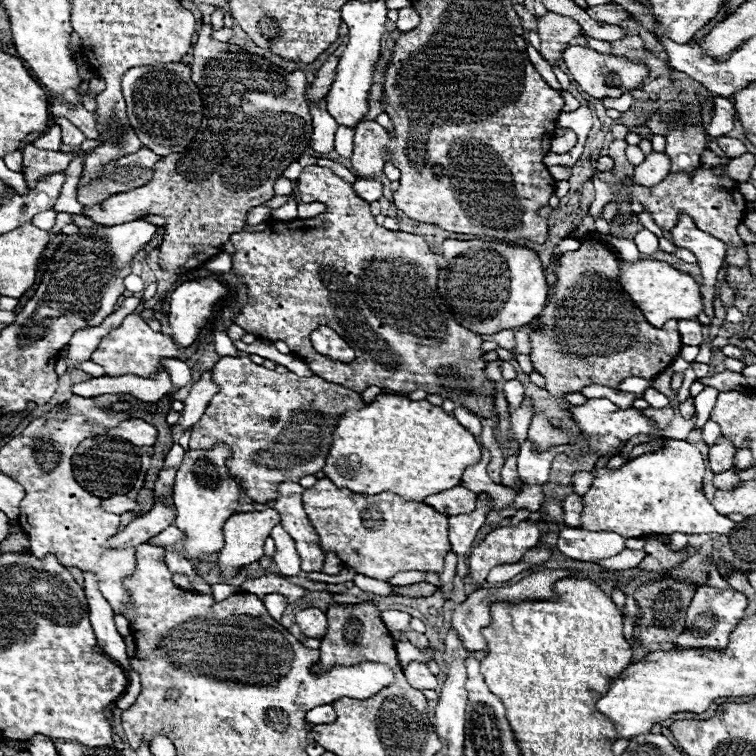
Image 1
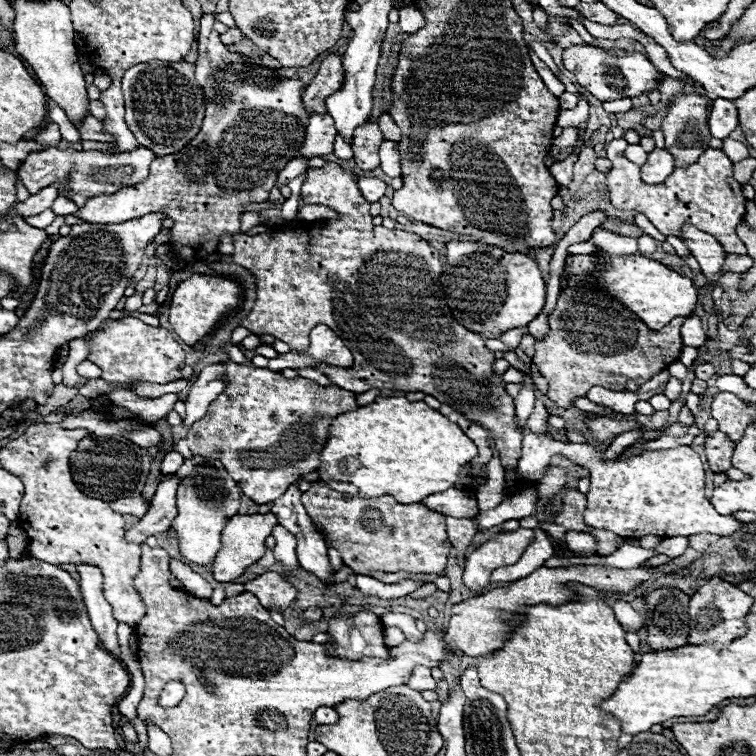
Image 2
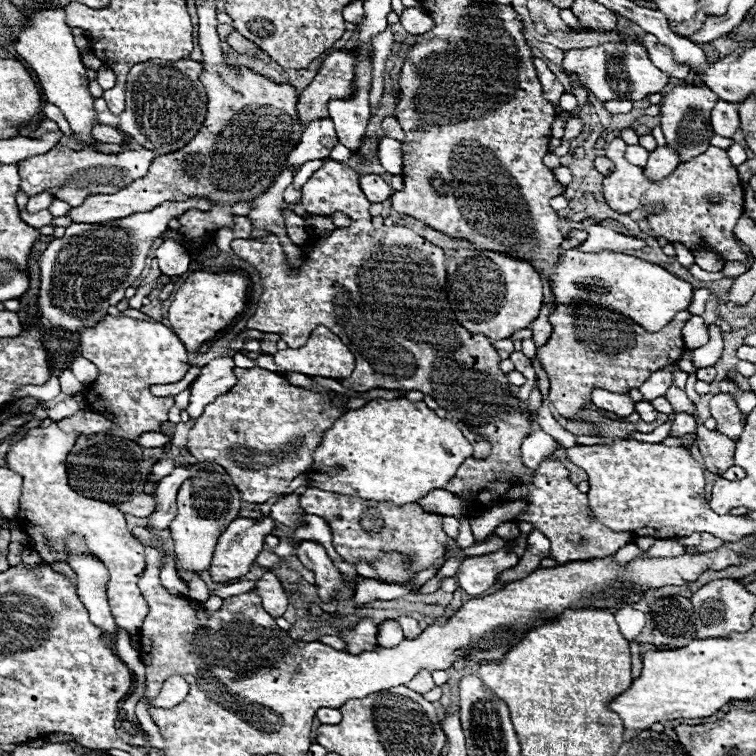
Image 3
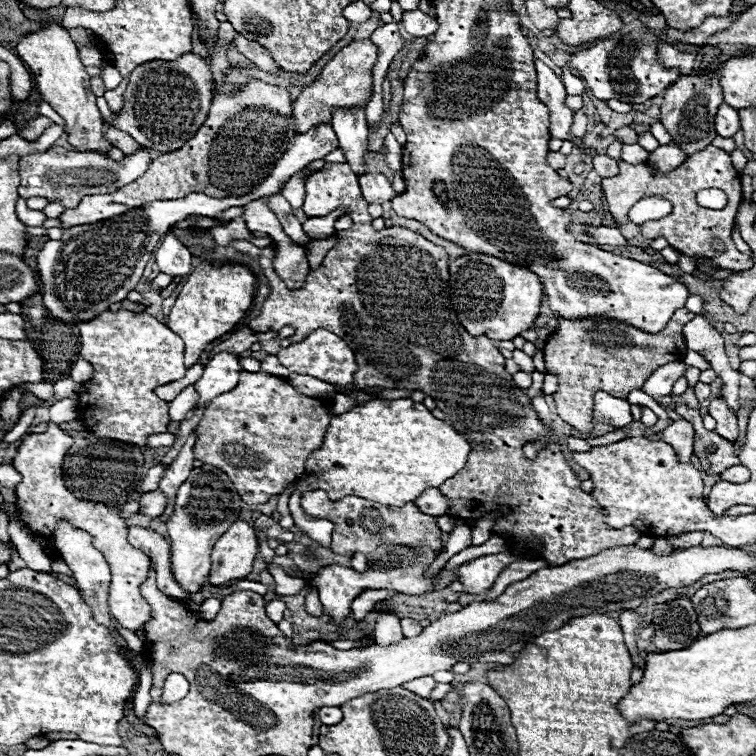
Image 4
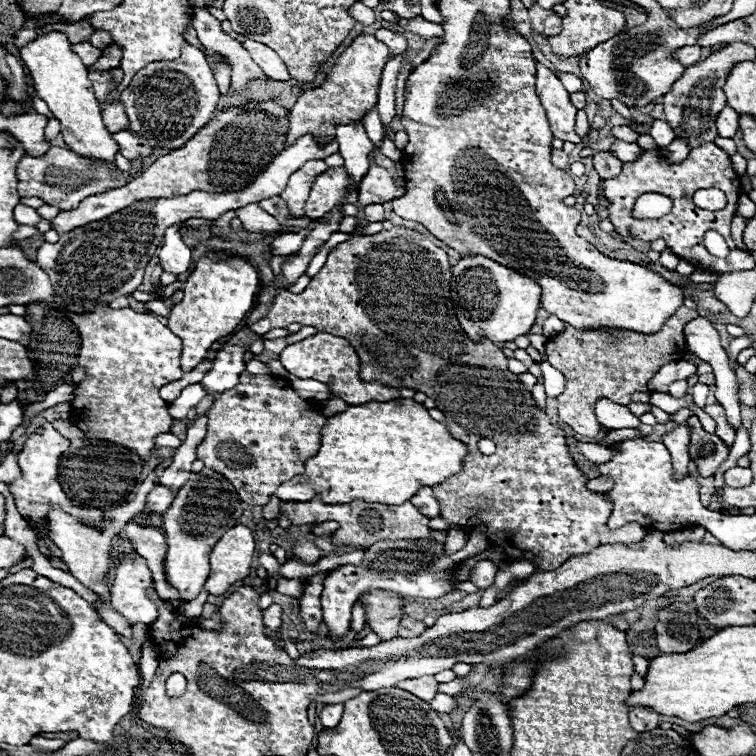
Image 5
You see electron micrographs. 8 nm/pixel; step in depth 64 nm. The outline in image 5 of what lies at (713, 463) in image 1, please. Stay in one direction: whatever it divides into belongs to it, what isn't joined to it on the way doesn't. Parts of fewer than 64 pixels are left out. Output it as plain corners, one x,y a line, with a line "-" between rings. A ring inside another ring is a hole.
690,416
686,420
686,424
690,426
690,458
696,462
698,466
698,474
700,476
714,476
714,472
726,462
730,448
716,436
716,434
708,434
698,416

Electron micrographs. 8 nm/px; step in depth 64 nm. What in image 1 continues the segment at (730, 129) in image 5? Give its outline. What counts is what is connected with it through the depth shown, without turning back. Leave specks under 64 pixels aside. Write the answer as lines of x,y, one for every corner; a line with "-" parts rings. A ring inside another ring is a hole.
716,98
716,114
712,116
712,122
708,126
708,134
714,138
724,136
734,128
734,104
728,98

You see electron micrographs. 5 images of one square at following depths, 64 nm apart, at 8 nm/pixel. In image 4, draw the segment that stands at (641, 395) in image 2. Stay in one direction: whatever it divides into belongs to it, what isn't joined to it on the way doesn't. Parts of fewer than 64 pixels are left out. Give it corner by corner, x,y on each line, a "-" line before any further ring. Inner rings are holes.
670,362
658,370
654,370
654,374
648,378
648,382
642,386
642,392
646,392
652,398
660,398
660,396
670,396
672,392
672,384
684,376
686,366
682,362

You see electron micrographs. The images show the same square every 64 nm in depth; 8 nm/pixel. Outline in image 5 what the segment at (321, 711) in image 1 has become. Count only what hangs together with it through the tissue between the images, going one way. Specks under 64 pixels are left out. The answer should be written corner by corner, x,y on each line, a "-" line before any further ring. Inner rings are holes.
332,704
332,706
324,706
320,712
320,722
324,724
324,728
334,728
338,726
340,718
342,718
342,704

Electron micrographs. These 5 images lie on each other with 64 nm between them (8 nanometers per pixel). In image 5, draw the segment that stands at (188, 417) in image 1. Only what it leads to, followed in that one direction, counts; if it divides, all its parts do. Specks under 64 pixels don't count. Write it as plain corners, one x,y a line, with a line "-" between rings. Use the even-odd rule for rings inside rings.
224,346
222,350
218,350
212,368
202,378
206,394
222,394
238,384
238,376
246,370
244,352
246,350
240,346

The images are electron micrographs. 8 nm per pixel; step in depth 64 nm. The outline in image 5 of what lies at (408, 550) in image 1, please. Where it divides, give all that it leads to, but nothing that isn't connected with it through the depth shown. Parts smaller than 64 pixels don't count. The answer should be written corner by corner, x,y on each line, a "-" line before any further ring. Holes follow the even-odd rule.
314,496
310,502
298,502
298,504
284,504
284,510
292,524
314,524
324,520
336,520
340,528
332,536
334,548
356,548
356,550
368,550
374,542
380,540
420,540
420,538
432,538
432,532
428,528
430,518
420,514
416,506
410,502
404,502
402,506
386,506
376,502
350,502
350,504
324,504
320,496

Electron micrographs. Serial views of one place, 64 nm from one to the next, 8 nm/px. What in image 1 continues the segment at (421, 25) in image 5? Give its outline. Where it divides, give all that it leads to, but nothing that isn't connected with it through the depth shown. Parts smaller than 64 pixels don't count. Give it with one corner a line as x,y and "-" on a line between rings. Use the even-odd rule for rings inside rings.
402,8
400,10
400,18
396,22
396,26
398,26
400,32
410,32
418,24
420,24
420,16
418,16
418,12
414,8

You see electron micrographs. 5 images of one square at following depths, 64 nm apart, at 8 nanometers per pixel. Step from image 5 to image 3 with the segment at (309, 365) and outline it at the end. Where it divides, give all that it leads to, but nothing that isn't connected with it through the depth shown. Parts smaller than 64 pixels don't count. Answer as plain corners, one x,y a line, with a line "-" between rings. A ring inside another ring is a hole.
318,326
312,330
306,346
276,352
274,364
286,372
348,378
354,370
354,356
334,332

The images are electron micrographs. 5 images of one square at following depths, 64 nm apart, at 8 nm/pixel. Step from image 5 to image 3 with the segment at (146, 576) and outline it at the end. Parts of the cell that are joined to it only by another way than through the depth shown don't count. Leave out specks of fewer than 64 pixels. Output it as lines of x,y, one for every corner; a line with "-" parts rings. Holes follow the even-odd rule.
58,426
48,428
32,428
26,436
14,442
6,454
6,466
24,478
22,488
22,504
18,512
18,526
32,538
34,550
38,556
52,564
52,562
66,562
66,538
68,536
82,536
86,548
108,568
110,580
106,586
106,596
120,628
126,628
130,634
138,634
142,626
148,604
144,602
138,590
138,578
144,570
144,546
132,536
126,528
124,514
102,500
90,500
76,494
68,484
66,474
66,458
76,444
80,434
66,434

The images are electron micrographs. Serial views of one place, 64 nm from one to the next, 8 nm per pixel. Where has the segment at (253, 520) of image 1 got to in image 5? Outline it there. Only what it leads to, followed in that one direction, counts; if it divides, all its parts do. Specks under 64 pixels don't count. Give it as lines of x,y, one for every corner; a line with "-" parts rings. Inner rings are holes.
236,524
218,540
210,554
212,570
204,584
208,594
220,596
230,584
250,574
254,546
252,530
244,524

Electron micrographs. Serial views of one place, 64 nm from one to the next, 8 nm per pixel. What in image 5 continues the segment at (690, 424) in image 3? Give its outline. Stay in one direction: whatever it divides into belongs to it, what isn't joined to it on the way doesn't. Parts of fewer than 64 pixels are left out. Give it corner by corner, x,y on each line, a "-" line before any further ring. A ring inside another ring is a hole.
678,424
676,428
672,428
670,432
664,434
666,448
672,454
672,464
674,464
674,474
678,474
678,478
682,478
688,470
690,464
690,454
688,454
688,444
690,444
690,428
686,424

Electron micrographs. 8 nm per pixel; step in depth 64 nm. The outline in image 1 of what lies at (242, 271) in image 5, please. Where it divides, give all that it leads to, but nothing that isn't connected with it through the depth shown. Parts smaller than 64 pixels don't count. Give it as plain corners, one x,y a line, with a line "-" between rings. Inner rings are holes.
198,278
198,280
190,280
180,284
172,296
170,296
170,328
172,328
172,340
180,346
190,346
196,336
200,334
200,330
212,320
214,316
214,306
218,306
224,298
230,296
230,290
226,284
218,282
218,280
210,280
210,278

